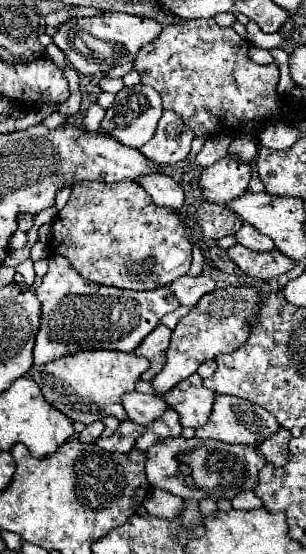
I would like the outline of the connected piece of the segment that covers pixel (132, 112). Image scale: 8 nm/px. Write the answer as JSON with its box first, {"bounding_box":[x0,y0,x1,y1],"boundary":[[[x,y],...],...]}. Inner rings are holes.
{"bounding_box":[100,83,162,149],"boundary":[[[138,83],[138,85],[130,87],[130,89],[128,87],[122,89],[116,95],[116,101],[106,111],[106,117],[104,117],[102,125],[100,125],[100,131],[112,135],[116,141],[120,141],[120,143],[124,143],[128,147],[140,149],[154,135],[160,115],[162,115],[162,99],[160,99],[160,93],[156,93],[156,89],[152,89],[150,85]]]}

